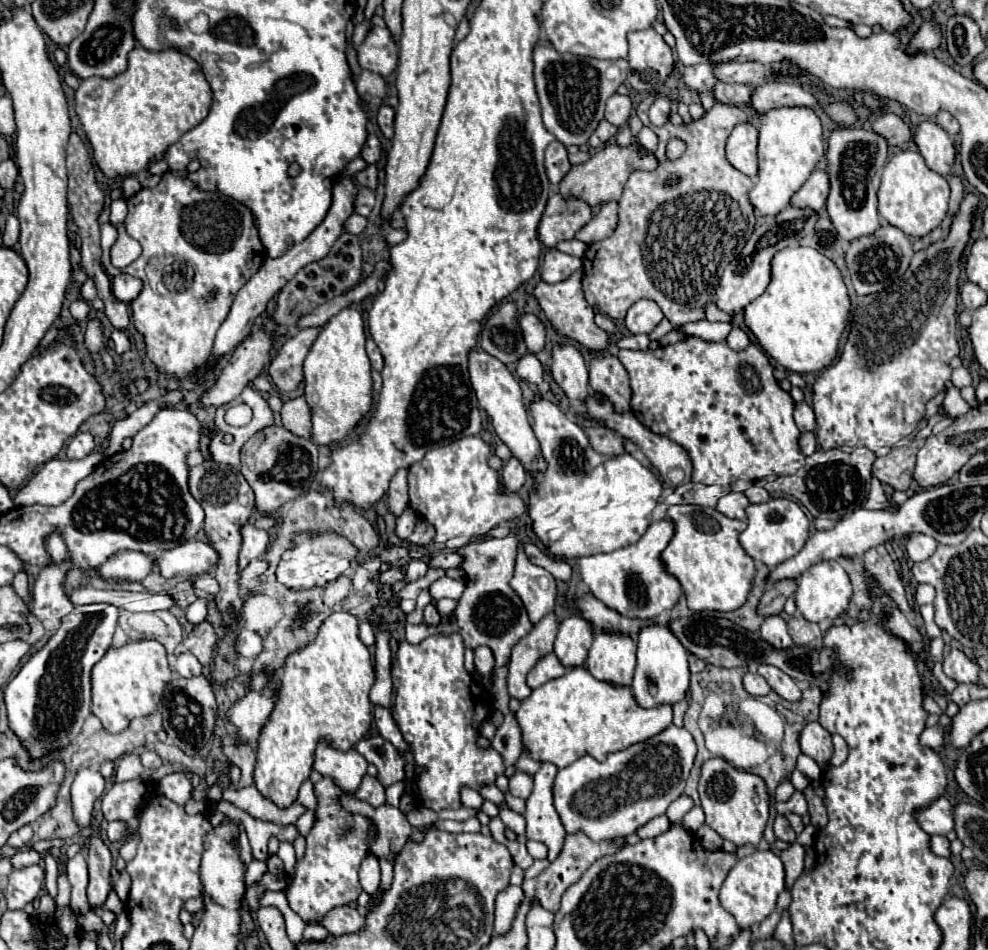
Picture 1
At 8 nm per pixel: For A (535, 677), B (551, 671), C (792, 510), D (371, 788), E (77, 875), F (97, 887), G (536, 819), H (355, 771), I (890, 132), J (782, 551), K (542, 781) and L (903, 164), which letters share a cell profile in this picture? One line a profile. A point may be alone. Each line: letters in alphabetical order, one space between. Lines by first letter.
A B
C J
D
E
F
G K
H
I
L

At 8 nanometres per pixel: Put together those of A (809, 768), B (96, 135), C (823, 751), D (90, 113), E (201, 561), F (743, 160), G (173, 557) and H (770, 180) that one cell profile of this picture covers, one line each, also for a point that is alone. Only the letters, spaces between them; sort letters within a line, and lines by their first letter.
A
B D
C
E G
F
H

